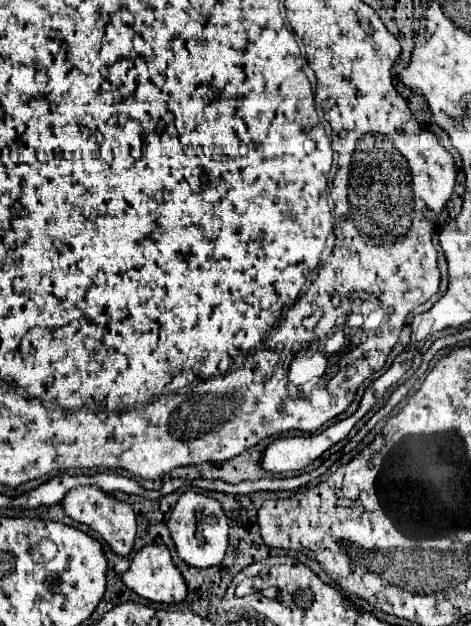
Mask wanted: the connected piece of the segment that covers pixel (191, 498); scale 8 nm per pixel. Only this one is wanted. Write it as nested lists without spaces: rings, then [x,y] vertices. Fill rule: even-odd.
[[[183,493],[175,509],[170,512],[168,527],[175,541],[177,553],[187,565],[207,569],[221,563],[225,549],[229,545],[229,537],[227,537],[229,523],[217,499],[209,495],[201,495],[201,493]]]

